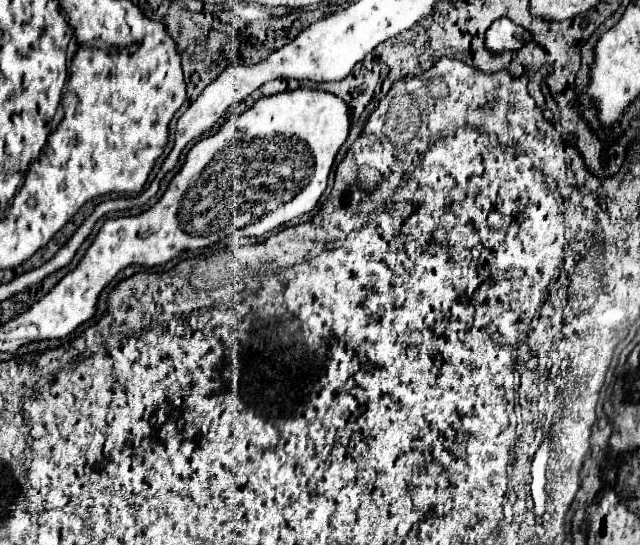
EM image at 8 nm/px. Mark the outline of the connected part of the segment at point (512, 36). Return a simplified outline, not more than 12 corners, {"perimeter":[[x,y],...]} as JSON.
{"perimeter":[[497,19],[487,31],[493,53],[519,49],[523,27]]}

